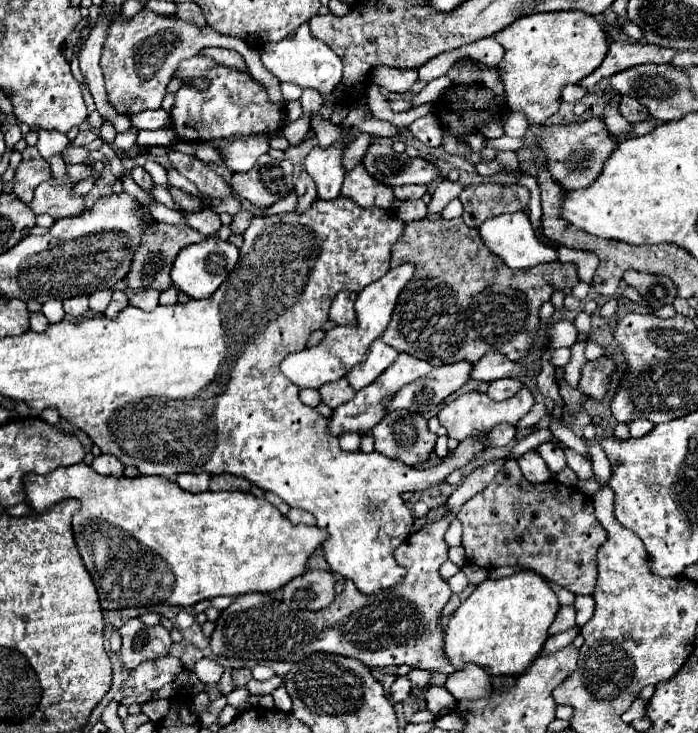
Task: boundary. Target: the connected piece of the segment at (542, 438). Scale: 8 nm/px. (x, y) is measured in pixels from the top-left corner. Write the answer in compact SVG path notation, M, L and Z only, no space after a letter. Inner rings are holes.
M540 429L540 431L534 431L532 435L528 435L526 439L522 439L522 441L520 441L520 443L514 447L512 459L518 459L520 455L524 455L524 453L532 451L534 447L538 447L540 443L546 443L546 441L550 441L550 437L552 437L552 433L550 433L548 429Z

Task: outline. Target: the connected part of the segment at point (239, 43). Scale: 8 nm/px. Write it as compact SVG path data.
M120 9L108 27L108 35L104 39L102 59L100 59L100 67L102 67L104 83L108 91L108 101L116 107L116 111L124 115L142 113L146 109L160 109L162 99L166 95L166 87L172 81L174 73L178 71L180 61L192 55L198 55L206 47L224 47L224 49L232 49L240 53L248 65L248 73L265 89L268 89L266 92L270 101L281 107L286 106L287 101L282 96L280 81L272 77L272 73L266 71L264 63L260 61L258 51L248 47L242 39L222 35L218 31L212 31L212 27L198 27L196 23L184 21L178 17L164 19L152 13L150 9L140 11L132 19L126 19Z

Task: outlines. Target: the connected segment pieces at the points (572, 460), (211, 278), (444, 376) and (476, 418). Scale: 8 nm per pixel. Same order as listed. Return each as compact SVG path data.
M564 449L564 453L566 453L566 459L568 459L568 467L578 475L578 479L590 479L592 477L592 463L590 461L580 457L572 449Z
M204 239L200 243L186 245L172 265L172 283L178 291L186 293L190 299L208 299L224 283L228 273L234 269L236 261L238 249L228 241Z
M452 363L432 369L424 379L416 379L402 387L394 399L390 399L388 413L396 409L406 411L432 411L436 409L450 393L458 391L470 379L472 363Z
M522 389L520 393L516 393L514 397L506 399L506 401L492 401L488 395L484 393L478 393L478 391L470 391L470 393L464 393L460 397L456 397L452 403L446 403L440 413L438 413L438 419L440 423L446 427L448 431L448 437L454 437L458 441L466 439L468 435L474 435L478 431L490 431L492 427L500 425L500 423L512 423L516 425L534 405L534 397L528 389Z

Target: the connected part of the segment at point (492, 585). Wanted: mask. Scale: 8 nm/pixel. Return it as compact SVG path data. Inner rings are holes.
M520 571L496 581L486 579L450 617L446 625L446 655L456 669L474 663L488 675L522 675L540 655L558 609L558 597L548 581L534 571Z

